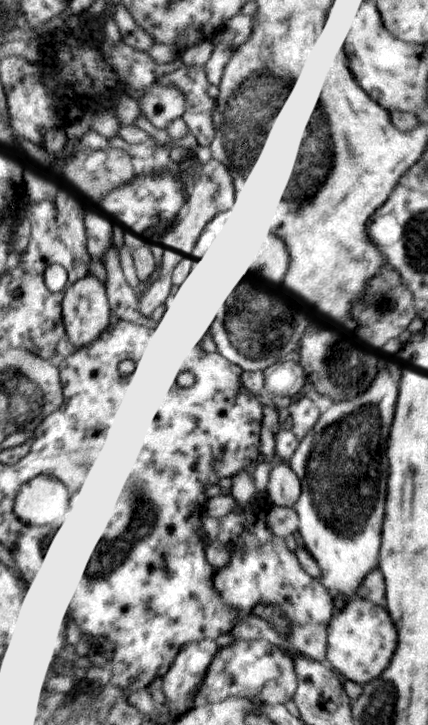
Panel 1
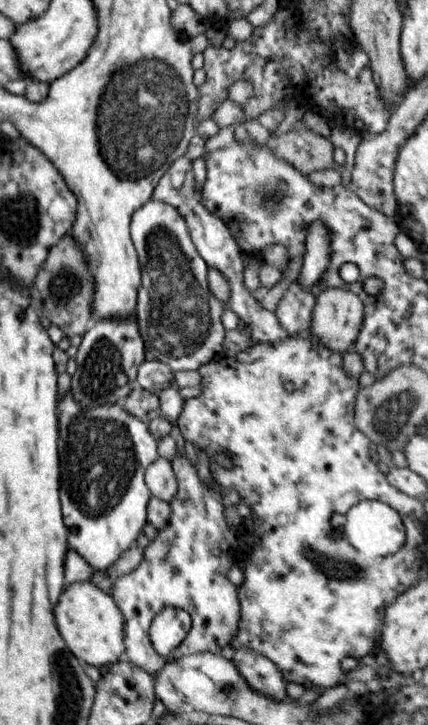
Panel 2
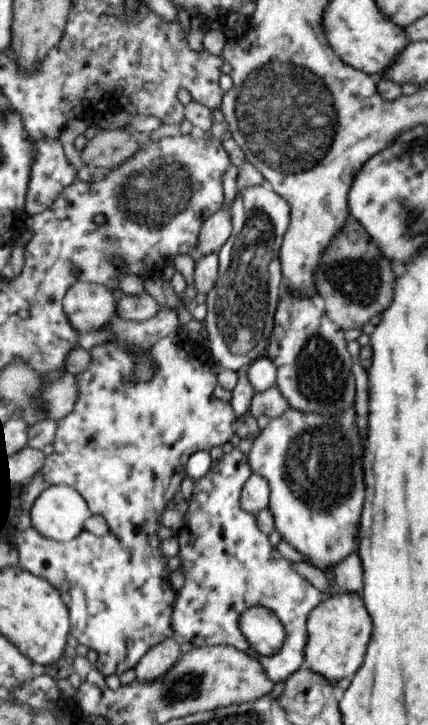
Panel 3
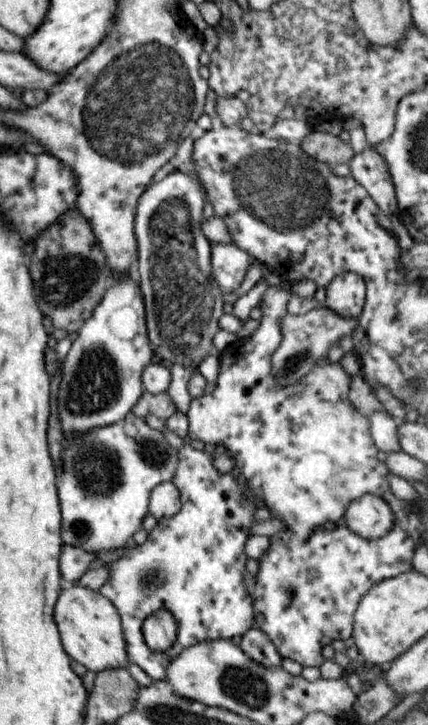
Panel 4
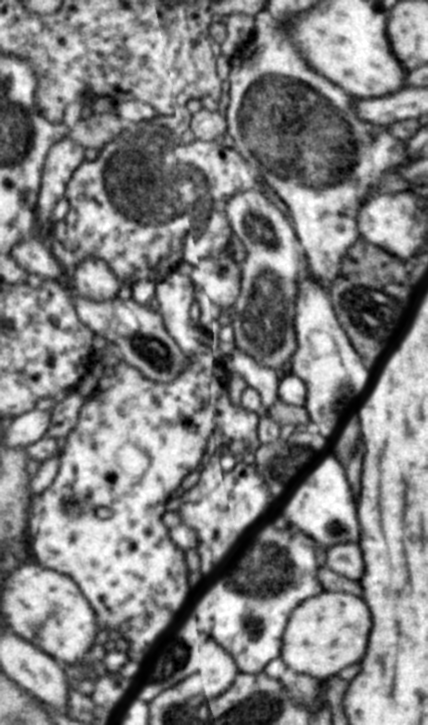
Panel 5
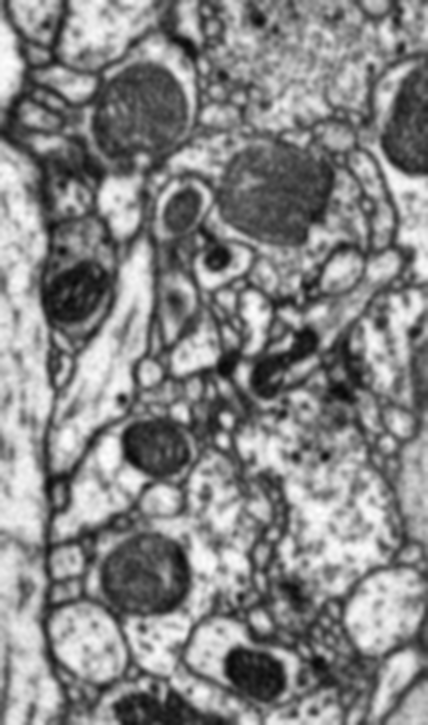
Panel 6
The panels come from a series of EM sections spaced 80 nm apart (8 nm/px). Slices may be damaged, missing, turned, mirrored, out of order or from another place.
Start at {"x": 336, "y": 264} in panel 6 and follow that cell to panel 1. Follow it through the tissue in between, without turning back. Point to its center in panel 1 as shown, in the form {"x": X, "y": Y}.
{"x": 85, "y": 308}

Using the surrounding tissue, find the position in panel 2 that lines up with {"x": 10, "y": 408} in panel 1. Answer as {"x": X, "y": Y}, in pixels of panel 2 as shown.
{"x": 409, "y": 429}

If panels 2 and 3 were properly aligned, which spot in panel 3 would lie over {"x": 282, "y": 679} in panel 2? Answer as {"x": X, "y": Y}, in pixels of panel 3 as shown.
{"x": 135, "y": 676}

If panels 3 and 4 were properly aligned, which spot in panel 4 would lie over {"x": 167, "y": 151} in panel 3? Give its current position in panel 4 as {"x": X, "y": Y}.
{"x": 264, "y": 153}

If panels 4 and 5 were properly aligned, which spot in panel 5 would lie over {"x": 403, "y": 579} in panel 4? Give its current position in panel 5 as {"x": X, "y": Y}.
{"x": 34, "y": 571}

